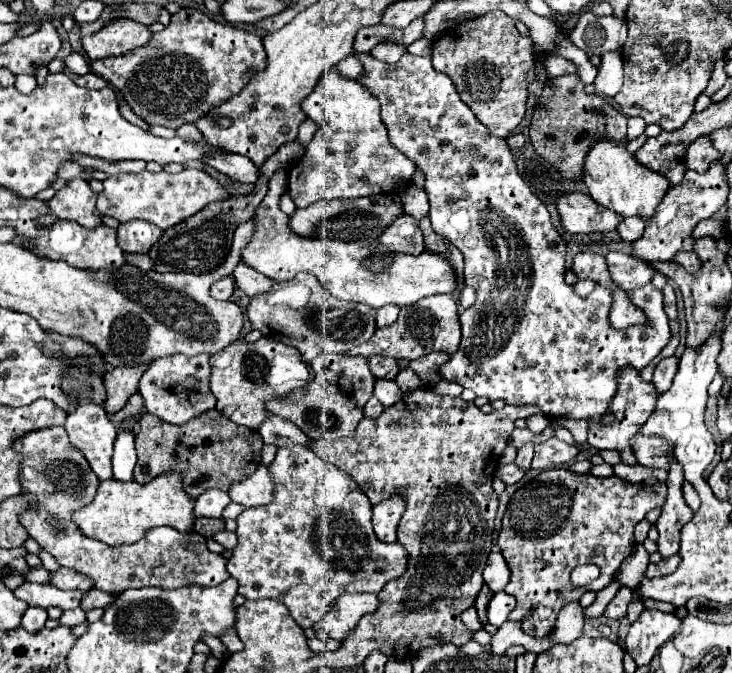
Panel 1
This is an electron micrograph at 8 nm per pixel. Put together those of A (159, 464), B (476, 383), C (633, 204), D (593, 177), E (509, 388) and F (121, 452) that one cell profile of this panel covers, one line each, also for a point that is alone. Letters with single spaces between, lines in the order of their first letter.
A
B E
C D
F

